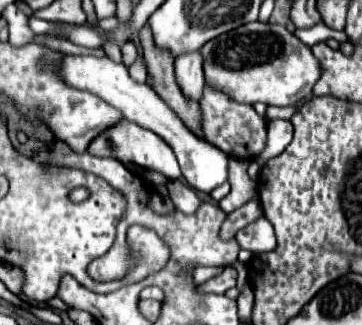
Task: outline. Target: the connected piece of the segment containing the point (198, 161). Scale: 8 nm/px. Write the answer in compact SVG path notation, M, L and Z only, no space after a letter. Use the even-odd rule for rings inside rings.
M65 56L59 74L69 86L97 94L99 98L103 98L109 104L113 104L115 108L119 108L127 120L131 120L131 122L155 132L157 136L161 136L173 148L173 152L179 160L181 172L183 172L183 176L191 188L209 194L213 188L217 188L229 180L229 156L225 152L219 152L219 148L215 148L213 144L207 144L205 140L195 136L181 122L181 118L157 96L157 92L151 86L135 82L129 76L125 64L117 64L111 58Z

